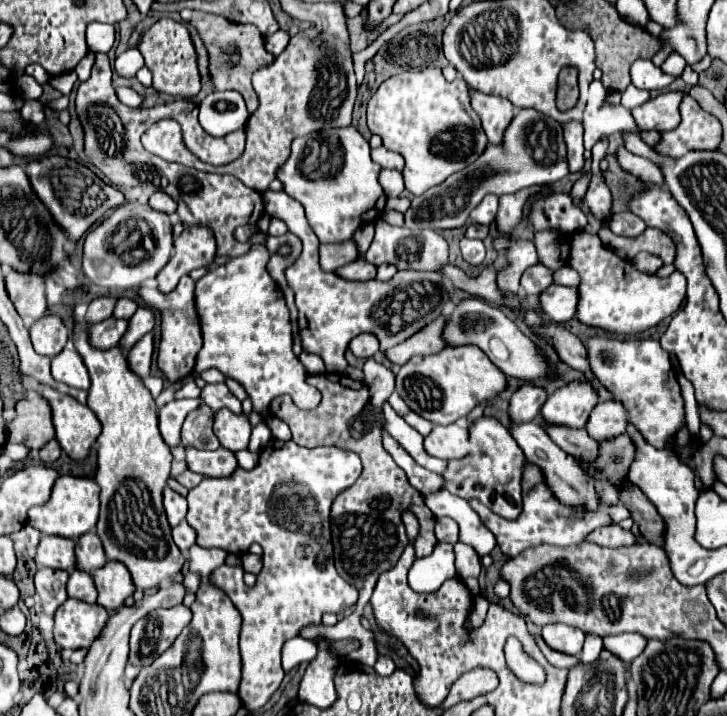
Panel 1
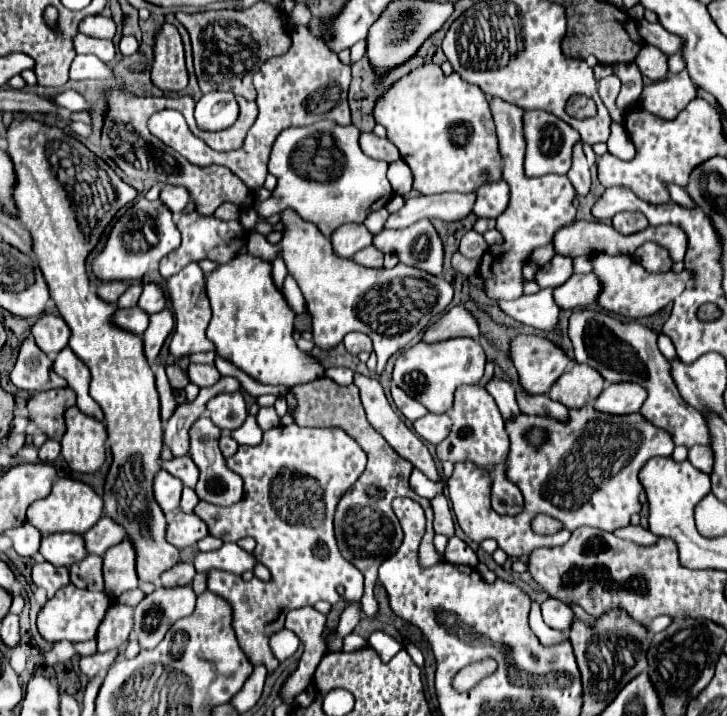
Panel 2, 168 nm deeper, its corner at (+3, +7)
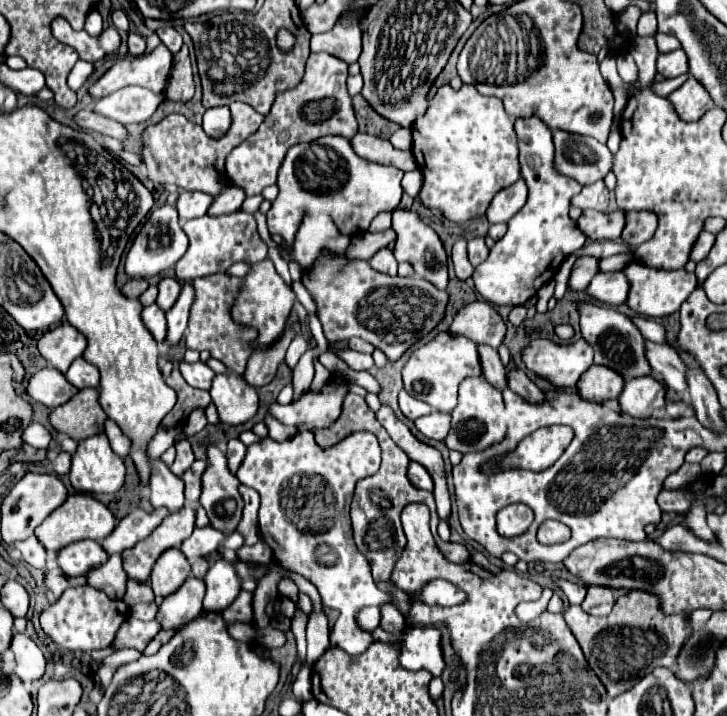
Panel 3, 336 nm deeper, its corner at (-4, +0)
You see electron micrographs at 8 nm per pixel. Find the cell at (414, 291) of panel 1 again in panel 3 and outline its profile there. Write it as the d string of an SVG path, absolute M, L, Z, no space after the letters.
M323 257L315 263L315 269L303 275L303 285L309 289L313 301L317 303L317 317L323 323L323 331L329 343L347 341L351 337L361 337L381 349L391 361L397 361L413 343L417 343L423 335L433 331L437 323L445 315L447 293L439 291L429 281L417 277L391 277L385 273L377 273L367 261L347 261L341 257Z

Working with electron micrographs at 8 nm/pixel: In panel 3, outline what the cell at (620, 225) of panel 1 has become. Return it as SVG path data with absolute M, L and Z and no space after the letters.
M625 211L625 227L621 233L623 243L639 247L649 241L657 229L657 215L653 211Z

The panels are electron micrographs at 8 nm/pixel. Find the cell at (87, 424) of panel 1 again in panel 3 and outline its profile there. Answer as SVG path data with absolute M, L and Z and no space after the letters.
M107 435L79 441L69 481L81 493L117 493L125 483L125 463L113 453Z

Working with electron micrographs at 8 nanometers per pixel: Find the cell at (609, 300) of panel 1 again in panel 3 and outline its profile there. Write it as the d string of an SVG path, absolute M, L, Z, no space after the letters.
M629 263L623 269L623 273L627 275L627 279L631 283L627 303L637 315L645 315L645 317L665 317L665 315L679 311L681 303L691 295L691 291L697 285L695 273L687 273L685 269L665 271L665 269L653 269L653 267L641 265L641 263Z

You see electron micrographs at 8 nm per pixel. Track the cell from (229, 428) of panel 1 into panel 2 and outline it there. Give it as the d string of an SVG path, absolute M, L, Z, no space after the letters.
M232 392L232 394L220 394L208 402L208 412L210 420L224 432L238 430L246 416L246 404L242 398L242 392Z

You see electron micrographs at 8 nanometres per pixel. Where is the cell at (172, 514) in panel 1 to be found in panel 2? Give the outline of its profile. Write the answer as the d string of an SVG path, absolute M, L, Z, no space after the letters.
M160 470L154 478L154 496L164 514L180 508L180 494L182 494L182 482L172 474L168 474L166 470Z

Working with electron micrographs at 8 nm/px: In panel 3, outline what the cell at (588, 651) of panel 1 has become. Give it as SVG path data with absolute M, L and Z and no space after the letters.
M553 577L553 581L563 589L563 593L567 595L567 599L569 599L571 605L579 605L579 603L585 599L587 587L579 585L579 583L571 583L571 581L567 581L567 579L559 579L559 577Z

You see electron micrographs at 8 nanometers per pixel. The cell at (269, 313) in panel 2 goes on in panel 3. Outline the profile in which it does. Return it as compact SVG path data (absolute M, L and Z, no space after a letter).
M265 259L263 263L255 263L255 267L251 267L249 275L243 277L243 293L239 295L239 299L233 305L233 319L243 325L257 327L259 339L255 341L255 347L271 345L275 339L281 337L295 301L297 301L297 297L291 289L291 285L287 285L281 279L281 275L275 271L273 263L269 259Z

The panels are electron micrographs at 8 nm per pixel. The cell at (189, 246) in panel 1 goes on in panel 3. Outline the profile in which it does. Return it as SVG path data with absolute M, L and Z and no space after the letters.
M235 211L231 215L219 215L219 217L203 215L203 217L185 221L183 231L189 237L189 249L187 249L187 255L183 255L183 259L179 259L179 263L175 265L175 273L179 281L227 271L227 267L231 267L235 261L257 263L267 257L267 243L259 237L253 215L245 211Z

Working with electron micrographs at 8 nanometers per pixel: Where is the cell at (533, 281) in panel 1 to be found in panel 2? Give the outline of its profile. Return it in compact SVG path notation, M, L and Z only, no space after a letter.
M556 254L548 264L538 268L534 280L540 288L556 288L564 284L570 276L572 276L572 258Z

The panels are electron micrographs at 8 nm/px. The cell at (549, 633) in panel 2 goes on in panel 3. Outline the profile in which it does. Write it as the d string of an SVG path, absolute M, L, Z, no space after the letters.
M543 589L543 597L535 603L519 603L519 607L516 607L515 613L520 621L527 623L530 619L535 619L545 611L547 607L547 601L551 599L553 591L551 589Z

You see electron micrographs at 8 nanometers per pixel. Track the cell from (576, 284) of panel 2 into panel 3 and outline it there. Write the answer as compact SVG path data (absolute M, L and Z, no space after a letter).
M613 271L613 273L597 273L587 289L589 295L595 299L607 303L607 305L621 305L627 301L627 291L629 283L623 271Z

